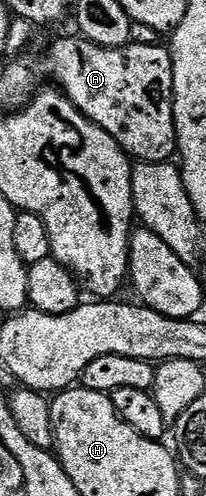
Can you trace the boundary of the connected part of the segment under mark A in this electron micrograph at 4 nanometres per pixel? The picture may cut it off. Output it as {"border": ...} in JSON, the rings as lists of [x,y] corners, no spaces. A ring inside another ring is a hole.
{"border":[[[79,35],[64,37],[60,46],[52,53],[52,73],[56,76],[55,84],[59,86],[65,97],[71,99],[74,107],[82,111],[102,131],[106,131],[115,139],[129,158],[137,162],[167,161],[177,156],[176,120],[172,106],[172,55],[167,48],[160,45],[136,45],[129,43],[111,49],[93,41],[85,41]]]}

